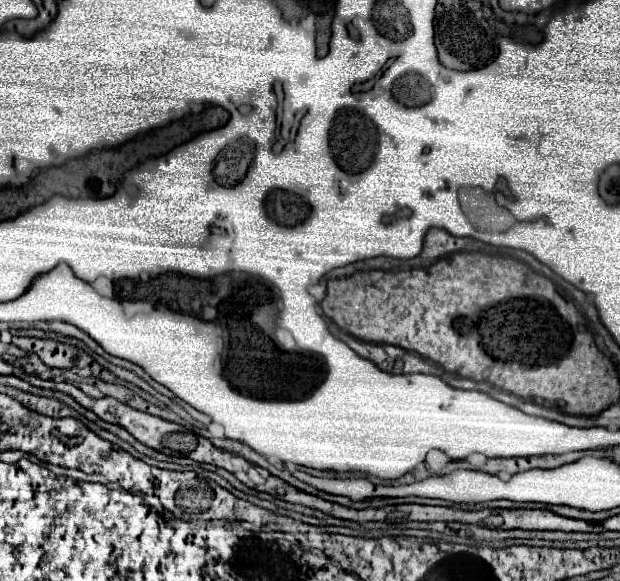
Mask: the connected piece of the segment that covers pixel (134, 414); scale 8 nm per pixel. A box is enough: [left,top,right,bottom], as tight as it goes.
[24,374,184,454]

